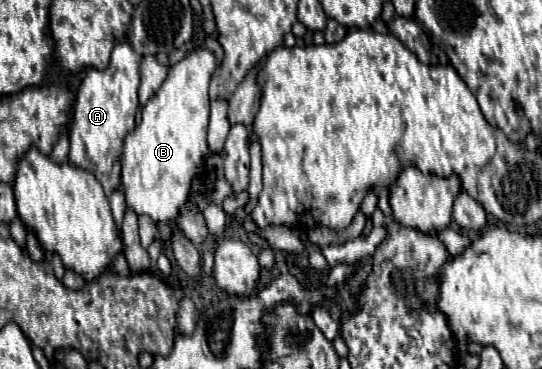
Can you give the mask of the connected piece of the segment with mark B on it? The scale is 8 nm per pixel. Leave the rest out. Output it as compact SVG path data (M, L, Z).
M208 50L192 52L174 64L160 90L144 106L138 126L124 138L118 190L124 194L126 210L134 210L138 216L150 216L158 224L176 218L186 204L192 178L198 176L208 156L208 84L214 68L216 58Z

